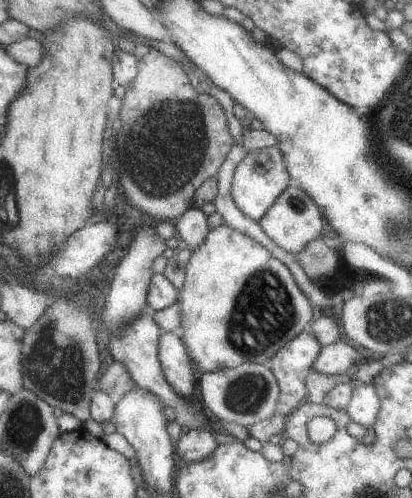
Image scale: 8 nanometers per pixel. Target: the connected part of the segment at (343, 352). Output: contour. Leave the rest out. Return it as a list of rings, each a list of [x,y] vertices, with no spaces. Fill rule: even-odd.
[[[342,339],[322,348],[311,368],[319,374],[346,376],[353,365],[360,365],[365,360],[359,348],[353,348]]]

